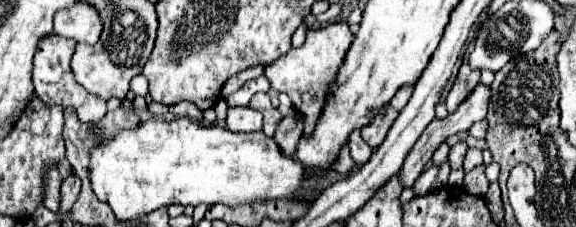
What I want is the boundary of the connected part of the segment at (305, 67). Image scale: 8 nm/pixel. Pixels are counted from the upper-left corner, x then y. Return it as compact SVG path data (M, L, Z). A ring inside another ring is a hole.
M333 23L323 29L309 29L307 39L299 49L291 49L287 55L279 57L275 63L265 67L265 75L271 87L279 93L287 93L293 107L301 113L303 119L303 135L311 135L315 131L317 119L321 117L323 105L329 103L331 87L335 83L337 71L345 61L345 55L353 43L355 35L351 33L347 23Z

